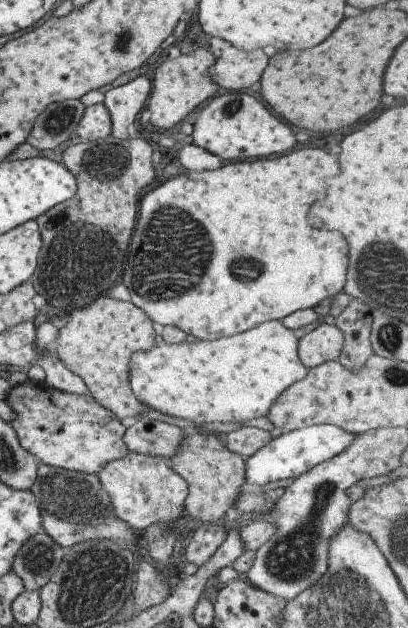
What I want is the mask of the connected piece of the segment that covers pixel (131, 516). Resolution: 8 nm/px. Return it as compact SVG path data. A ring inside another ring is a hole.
M128 452L123 458L106 463L95 475L110 497L113 515L117 516L123 523L129 524L134 531L144 530L155 521L170 523L183 513L184 499L188 492L187 484L182 477L179 477L178 473L172 470L166 459Z

